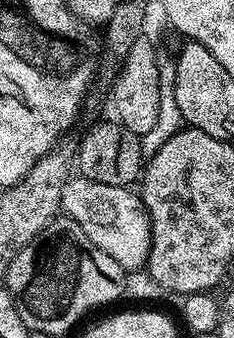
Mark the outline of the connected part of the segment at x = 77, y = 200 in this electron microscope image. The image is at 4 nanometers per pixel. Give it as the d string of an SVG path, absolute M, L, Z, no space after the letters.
M76 175L69 178L62 189L60 208L67 218L78 223L82 233L86 234L102 253L113 257L125 271L132 273L132 270L141 270L147 264L149 247L152 244L149 215L135 190L105 185Z

